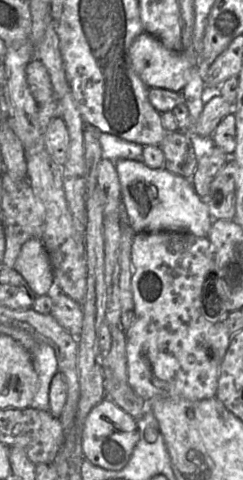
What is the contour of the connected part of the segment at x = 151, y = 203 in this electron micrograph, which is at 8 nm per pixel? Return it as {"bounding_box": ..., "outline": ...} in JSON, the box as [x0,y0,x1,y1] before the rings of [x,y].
{"bounding_box":[114,159,214,237],"outline":[[[121,159],[114,164],[121,185],[121,202],[136,234],[171,231],[208,237],[214,219],[189,179],[174,174],[165,167],[152,169],[143,161]]]}

